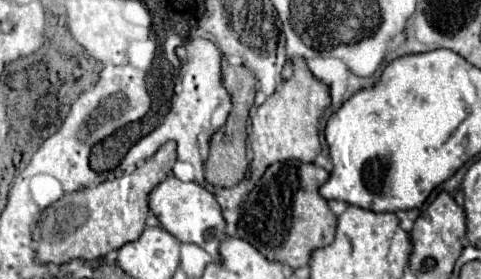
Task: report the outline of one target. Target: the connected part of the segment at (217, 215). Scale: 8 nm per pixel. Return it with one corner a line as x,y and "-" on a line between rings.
167,176
157,188
151,190
149,194
149,208
151,212
159,218
161,226
173,234
181,244
191,242
201,246
215,262
221,262
221,254
219,254
219,244
225,238
225,218
223,218
223,210
217,202
217,198
205,190
203,186
199,186
197,182
181,182
175,176

